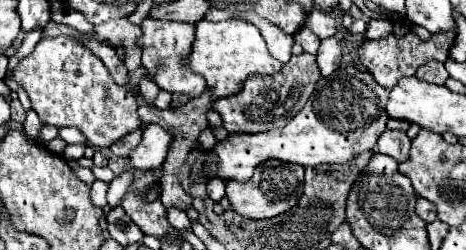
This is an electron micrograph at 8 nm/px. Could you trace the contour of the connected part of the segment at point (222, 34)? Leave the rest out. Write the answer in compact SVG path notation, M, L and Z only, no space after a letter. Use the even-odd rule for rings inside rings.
M233 18L225 22L201 20L197 24L197 34L195 34L189 60L191 60L193 72L203 74L207 80L207 86L213 88L213 98L239 92L249 74L275 74L283 66L279 60L275 60L269 54L261 32L253 24L245 20L233 20Z

